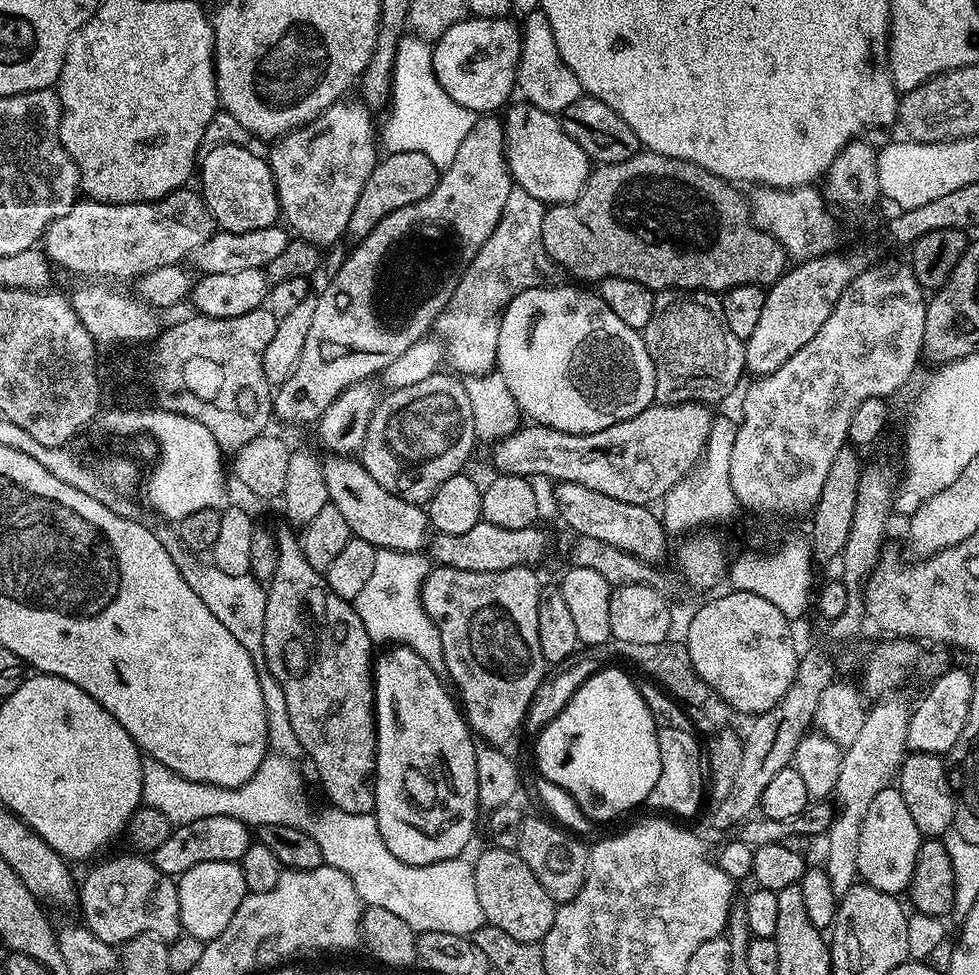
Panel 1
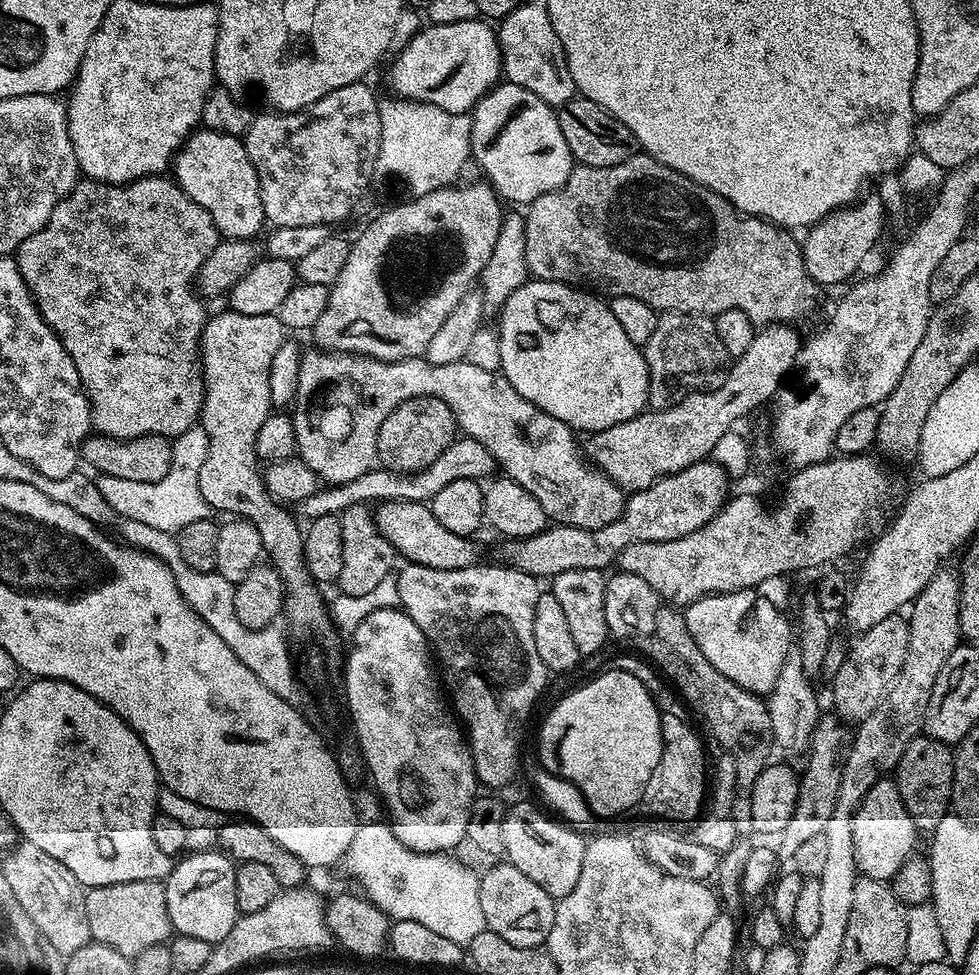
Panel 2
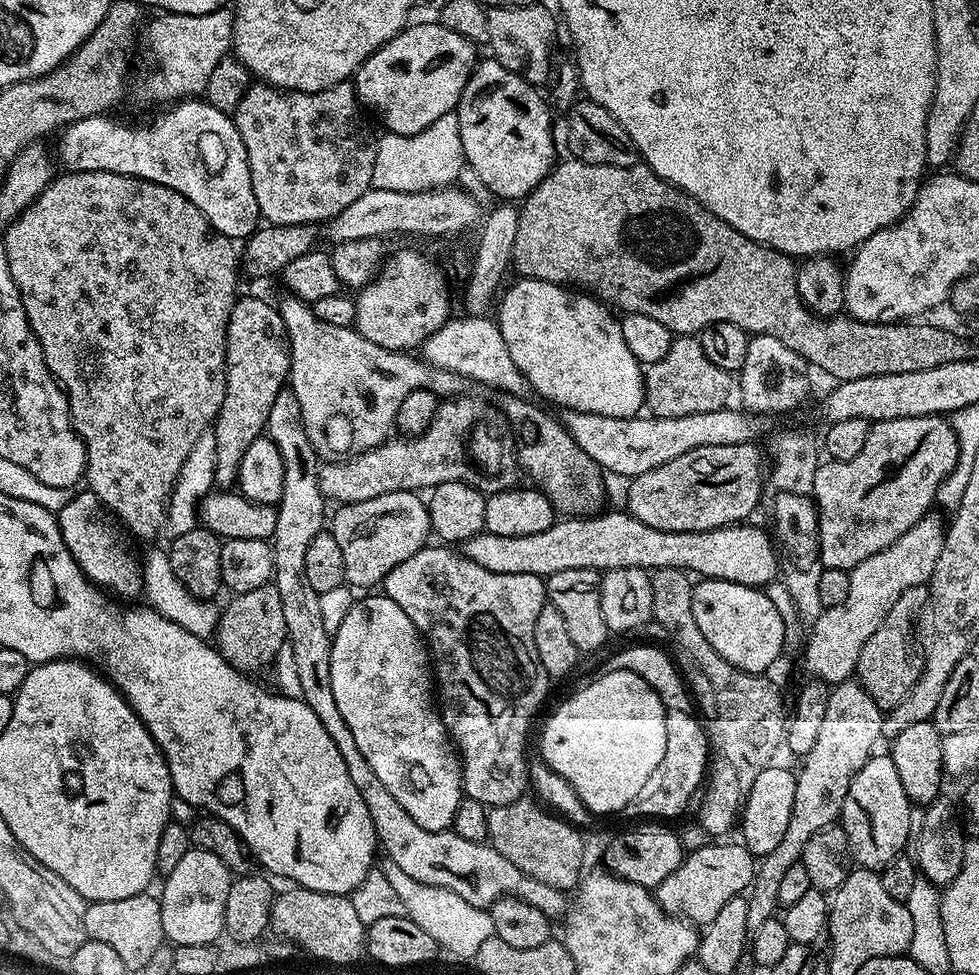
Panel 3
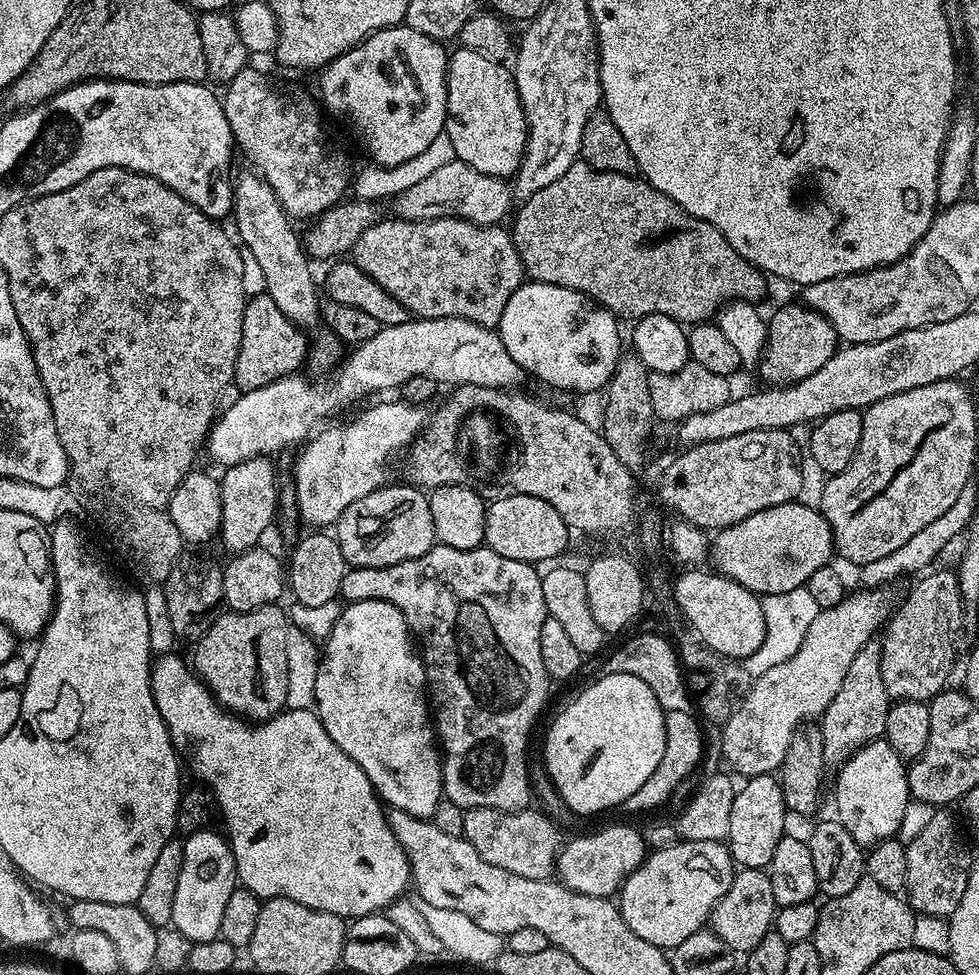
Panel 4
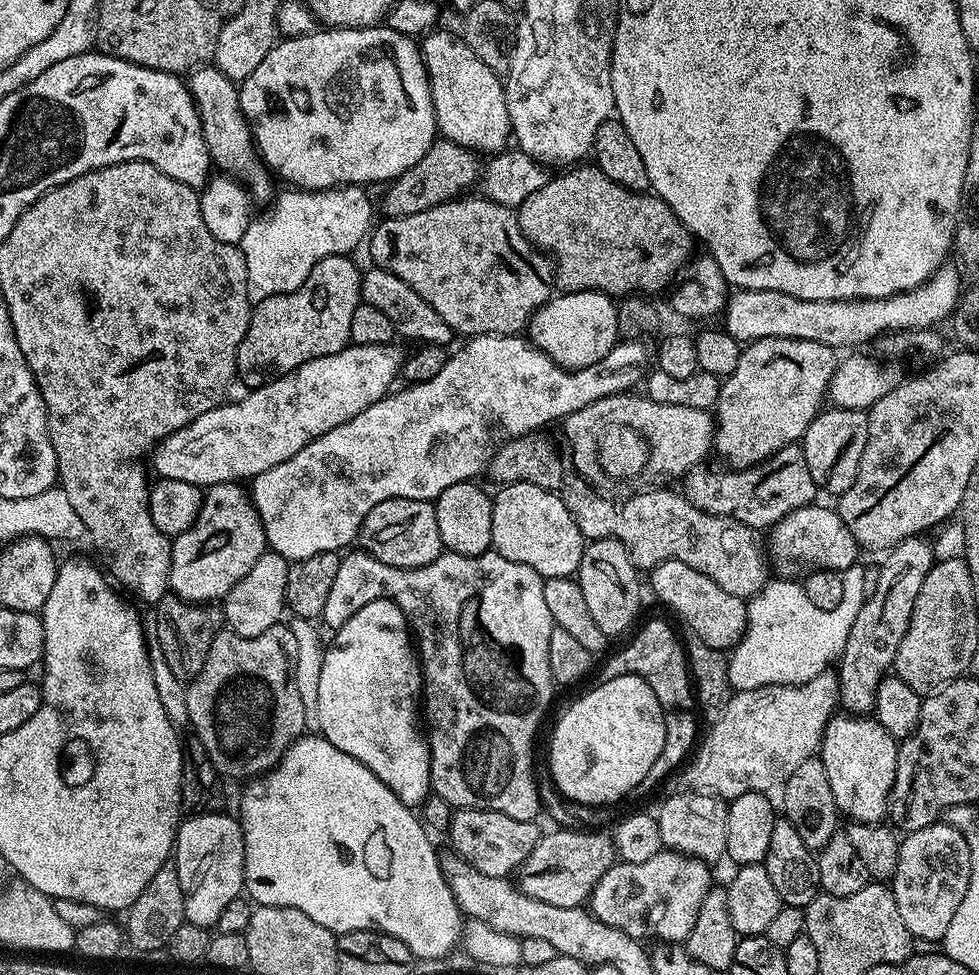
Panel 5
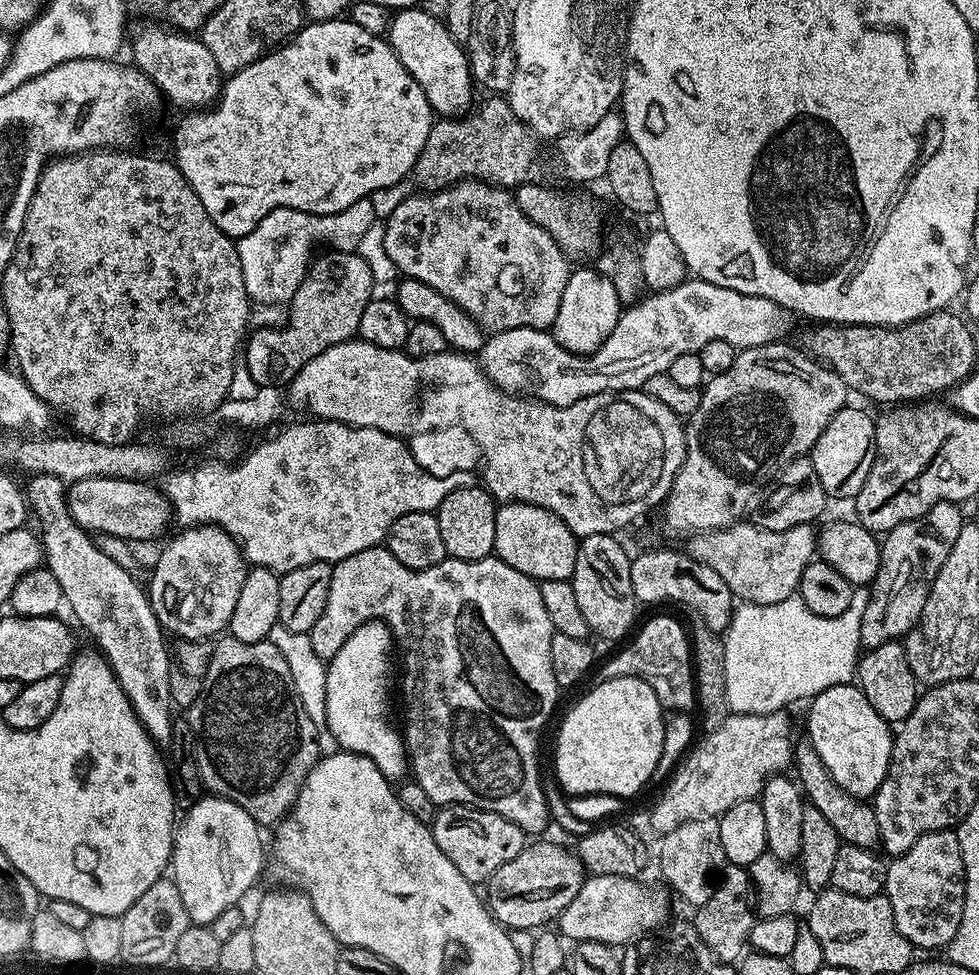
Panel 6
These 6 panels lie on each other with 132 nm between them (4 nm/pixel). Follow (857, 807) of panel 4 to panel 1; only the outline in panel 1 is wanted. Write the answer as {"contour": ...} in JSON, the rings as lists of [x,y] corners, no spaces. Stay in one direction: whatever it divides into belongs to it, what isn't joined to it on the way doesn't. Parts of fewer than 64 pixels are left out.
{"contour":[[[889,786],[886,790],[878,790],[874,802],[870,802],[870,810],[866,810],[862,834],[858,838],[856,870],[859,879],[874,890],[882,890],[894,897],[907,893],[921,839],[918,826],[914,826],[914,818],[906,807],[906,798],[902,798],[899,787]]]}

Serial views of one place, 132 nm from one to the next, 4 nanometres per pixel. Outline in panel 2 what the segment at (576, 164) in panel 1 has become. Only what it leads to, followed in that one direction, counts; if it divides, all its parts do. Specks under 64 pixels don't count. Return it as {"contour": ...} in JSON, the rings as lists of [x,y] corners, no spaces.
{"contour":[[[507,82],[497,83],[491,88],[470,113],[472,129],[470,142],[472,143],[471,159],[476,160],[478,167],[484,171],[483,179],[491,184],[501,201],[512,203],[512,206],[527,206],[534,202],[534,198],[542,198],[542,194],[550,194],[550,190],[558,190],[570,178],[574,167],[572,151],[566,146],[566,138],[562,138],[562,126],[556,117],[557,109],[553,105],[542,102],[538,94],[530,94],[517,84]]]}

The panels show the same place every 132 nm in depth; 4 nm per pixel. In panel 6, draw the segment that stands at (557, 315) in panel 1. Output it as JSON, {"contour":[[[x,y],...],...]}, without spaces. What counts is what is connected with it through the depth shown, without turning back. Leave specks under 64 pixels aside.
{"contour":[[[595,267],[569,271],[566,290],[562,290],[562,306],[558,306],[558,318],[551,326],[552,337],[566,350],[586,356],[596,352],[614,330],[622,311],[618,293],[610,278],[602,275]]]}

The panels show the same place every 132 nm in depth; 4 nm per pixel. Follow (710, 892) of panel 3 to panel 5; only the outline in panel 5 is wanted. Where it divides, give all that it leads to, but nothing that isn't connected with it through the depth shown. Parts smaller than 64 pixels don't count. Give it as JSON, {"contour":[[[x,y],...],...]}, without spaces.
{"contour":[[[658,850],[646,862],[617,862],[598,878],[590,911],[606,926],[621,928],[627,936],[644,938],[649,932],[660,942],[687,941],[690,930],[694,930],[694,918],[698,918],[698,906],[714,884],[708,868],[697,856],[671,850]]]}

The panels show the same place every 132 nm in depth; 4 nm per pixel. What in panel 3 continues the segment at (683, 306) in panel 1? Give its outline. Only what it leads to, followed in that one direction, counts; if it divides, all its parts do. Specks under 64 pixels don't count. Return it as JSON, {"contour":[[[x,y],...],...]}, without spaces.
{"contour":[[[676,336],[672,341],[670,350],[666,350],[664,358],[658,358],[658,362],[647,365],[643,369],[644,374],[644,402],[647,411],[658,418],[682,418],[686,414],[706,414],[729,403],[728,395],[734,392],[733,373],[726,370],[718,370],[710,358],[706,358],[706,352],[702,350],[699,339],[696,336]]]}

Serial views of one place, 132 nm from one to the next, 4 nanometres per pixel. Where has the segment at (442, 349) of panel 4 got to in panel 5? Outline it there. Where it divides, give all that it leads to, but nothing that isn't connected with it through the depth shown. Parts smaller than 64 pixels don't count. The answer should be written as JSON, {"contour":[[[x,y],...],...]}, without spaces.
{"contour":[[[385,342],[383,344],[353,344],[338,350],[338,354],[326,354],[322,358],[314,358],[294,371],[287,372],[264,384],[261,388],[249,391],[246,398],[229,404],[219,404],[214,410],[206,410],[194,422],[179,428],[174,434],[160,441],[151,453],[151,471],[157,477],[178,482],[197,484],[201,490],[207,490],[213,484],[222,482],[251,481],[258,474],[278,466],[278,462],[286,462],[298,450],[302,450],[314,438],[326,434],[326,430],[334,430],[334,426],[342,426],[342,422],[350,422],[354,414],[362,414],[366,406],[378,402],[388,395],[392,384],[400,376],[400,368],[404,365],[405,349],[399,348],[399,343]]]}

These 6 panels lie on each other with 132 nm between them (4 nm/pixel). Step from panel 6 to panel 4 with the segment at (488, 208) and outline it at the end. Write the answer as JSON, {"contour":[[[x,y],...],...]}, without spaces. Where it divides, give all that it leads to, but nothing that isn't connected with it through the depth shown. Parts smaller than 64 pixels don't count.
{"contour":[[[381,218],[377,220],[374,226],[370,226],[370,230],[366,230],[366,234],[362,234],[362,238],[358,238],[358,242],[353,246],[350,253],[354,263],[366,274],[370,274],[370,278],[374,278],[374,282],[378,282],[378,286],[382,286],[382,290],[387,290],[391,296],[398,298],[398,302],[402,302],[402,306],[413,317],[421,320],[433,320],[434,318],[462,318],[463,320],[469,320],[475,324],[481,324],[487,328],[495,329],[502,318],[502,310],[506,310],[506,302],[510,302],[510,294],[514,294],[514,290],[518,290],[518,286],[525,283],[526,280],[524,263],[518,254],[516,243],[512,240],[511,231],[504,226],[475,224],[469,220],[458,220],[456,218],[442,218],[441,220],[391,219],[392,220]]]}

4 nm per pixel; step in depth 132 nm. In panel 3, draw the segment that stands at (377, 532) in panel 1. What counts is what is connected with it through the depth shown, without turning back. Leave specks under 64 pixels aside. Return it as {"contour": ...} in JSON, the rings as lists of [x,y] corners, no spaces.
{"contour":[[[627,510],[608,511],[601,511],[595,516],[560,518],[538,534],[499,536],[485,530],[474,538],[463,541],[462,554],[470,562],[478,562],[478,566],[482,566],[483,569],[494,570],[494,574],[534,574],[547,578],[558,574],[558,570],[594,570],[603,574],[619,568],[643,568],[645,570],[674,568],[687,570],[689,573],[697,572],[697,577],[705,580],[738,582],[742,586],[759,589],[763,589],[777,579],[778,561],[776,548],[772,545],[772,537],[765,529],[763,532],[762,529],[755,528],[752,522],[726,524],[722,528],[705,532],[666,532],[654,530],[652,526],[638,522],[638,518],[634,518]]]}

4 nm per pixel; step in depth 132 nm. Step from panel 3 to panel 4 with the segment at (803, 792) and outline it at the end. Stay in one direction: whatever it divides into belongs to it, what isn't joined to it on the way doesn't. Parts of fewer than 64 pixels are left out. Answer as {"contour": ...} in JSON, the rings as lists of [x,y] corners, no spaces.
{"contour":[[[873,638],[858,650],[854,662],[846,669],[842,687],[834,694],[834,702],[826,706],[818,723],[824,743],[824,762],[828,766],[839,766],[847,762],[859,748],[881,739],[886,730],[886,714],[890,707],[890,697],[886,682],[882,682],[882,654],[880,640]]]}

